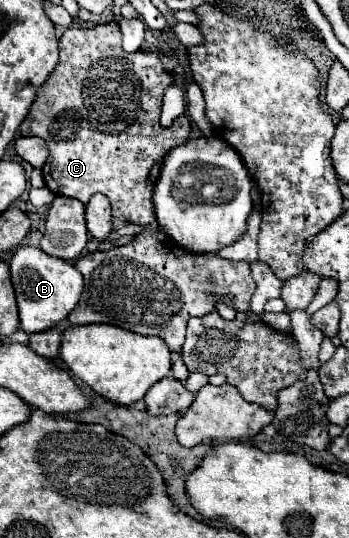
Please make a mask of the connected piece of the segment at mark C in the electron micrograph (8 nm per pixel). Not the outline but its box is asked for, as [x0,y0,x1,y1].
[20,20,190,226]

